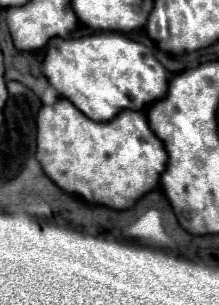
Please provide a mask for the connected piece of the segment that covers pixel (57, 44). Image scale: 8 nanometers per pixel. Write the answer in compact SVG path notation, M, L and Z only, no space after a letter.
M99 32L77 40L51 40L43 74L63 98L71 100L95 122L107 122L121 110L145 110L165 96L169 82L167 70L147 46L119 32Z

